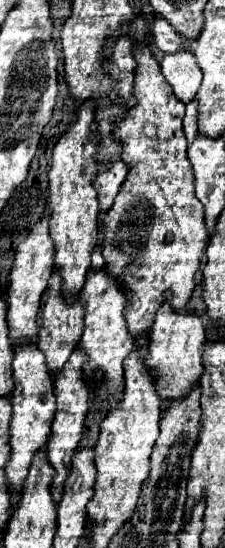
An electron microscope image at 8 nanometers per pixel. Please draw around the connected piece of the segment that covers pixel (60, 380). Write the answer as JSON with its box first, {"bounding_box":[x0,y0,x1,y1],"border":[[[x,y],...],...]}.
{"bounding_box":[47,348,89,504],"border":[[[79,348],[73,350],[69,362],[55,376],[55,382],[53,382],[55,384],[55,398],[57,398],[57,412],[55,412],[55,420],[51,426],[51,436],[47,440],[47,460],[55,470],[55,474],[51,478],[51,496],[53,496],[55,504],[61,502],[65,480],[71,472],[71,460],[73,460],[73,454],[75,454],[79,442],[81,442],[83,422],[85,422],[85,416],[89,410],[89,392],[83,382],[83,362],[85,362],[85,354]]]}

